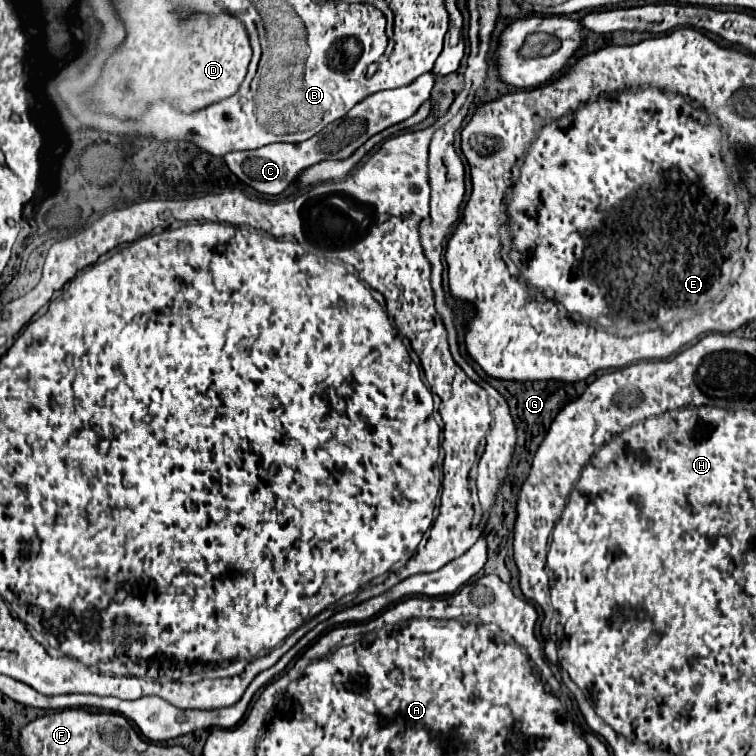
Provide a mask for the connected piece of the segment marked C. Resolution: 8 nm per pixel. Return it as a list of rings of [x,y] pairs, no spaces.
[[[422,74],[418,76],[418,80],[414,80],[414,84],[402,86],[398,90],[390,90],[390,92],[378,92],[378,96],[368,96],[366,100],[362,100],[362,104],[356,104],[342,120],[336,120],[332,124],[328,124],[322,132],[318,132],[318,136],[312,136],[310,140],[302,142],[302,144],[268,144],[256,150],[246,150],[246,152],[230,152],[224,156],[228,168],[250,188],[262,192],[262,194],[270,194],[276,196],[280,192],[284,192],[290,182],[306,168],[322,162],[322,160],[342,160],[346,156],[352,156],[370,136],[386,130],[392,124],[398,124],[406,118],[410,118],[420,104],[424,104],[430,98],[430,90],[434,86],[434,76]]]

